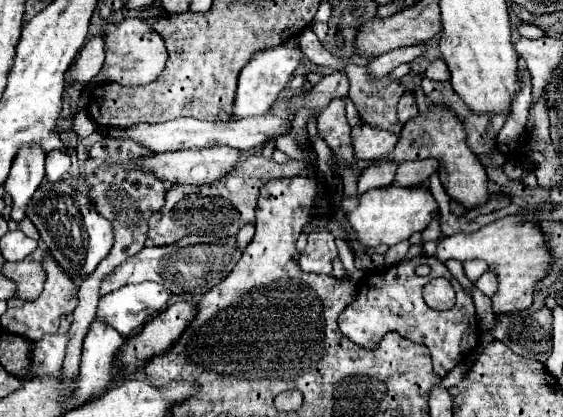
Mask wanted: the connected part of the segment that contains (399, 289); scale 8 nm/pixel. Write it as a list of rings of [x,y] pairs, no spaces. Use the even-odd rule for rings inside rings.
[[[420,254],[412,260],[404,260],[400,264],[384,268],[384,270],[368,272],[358,282],[358,292],[356,292],[354,302],[338,318],[340,332],[346,338],[350,338],[354,344],[364,346],[366,350],[376,350],[386,332],[398,332],[400,336],[404,336],[412,342],[424,344],[430,350],[434,370],[440,376],[446,376],[458,362],[462,362],[478,346],[480,326],[476,322],[478,322],[478,318],[476,318],[472,296],[464,292],[464,288],[448,272],[448,268],[444,264],[440,264],[434,256],[426,256],[426,254]],[[418,264],[428,264],[432,268],[430,276],[426,276],[426,278],[416,276],[414,268]],[[434,276],[444,276],[452,282],[452,286],[456,290],[456,306],[452,310],[438,312],[424,304],[422,288]]]

